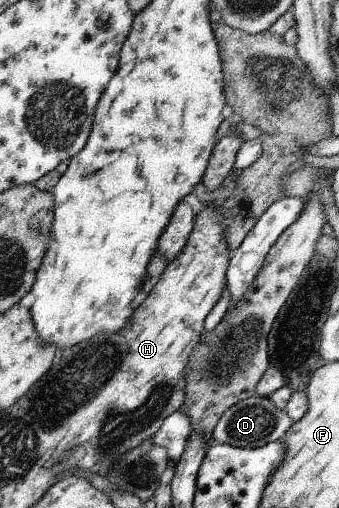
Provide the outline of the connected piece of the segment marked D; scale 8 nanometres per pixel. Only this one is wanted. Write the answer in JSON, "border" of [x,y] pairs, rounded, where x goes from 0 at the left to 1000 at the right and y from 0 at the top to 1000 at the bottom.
{"border":[[[752,776],[667,807],[634,837],[625,856],[634,872],[687,876],[690,880],[758,882],[823,868],[864,833],[838,807],[823,807],[805,795],[796,781],[767,781]]]}

